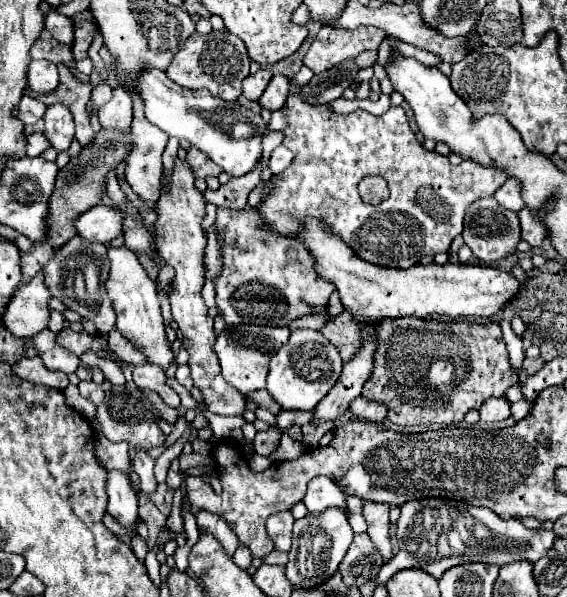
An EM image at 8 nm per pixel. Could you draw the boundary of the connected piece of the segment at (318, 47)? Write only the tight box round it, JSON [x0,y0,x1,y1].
[304,26,388,74]

